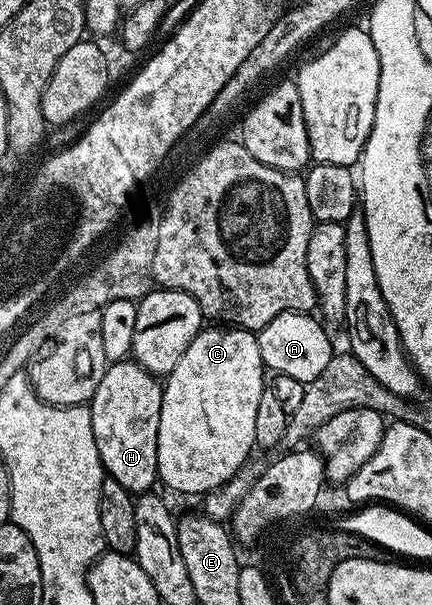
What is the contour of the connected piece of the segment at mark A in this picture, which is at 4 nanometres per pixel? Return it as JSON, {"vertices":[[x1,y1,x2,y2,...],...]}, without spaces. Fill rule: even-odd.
{"vertices":[[308,311,283,313,270,319,266,327,258,330,258,347,264,360,265,370,273,374,291,375,293,379,305,383,318,379,318,374,334,356,334,348,332,349,332,341,328,338,327,331,323,329,325,326,312,316,313,314]]}

